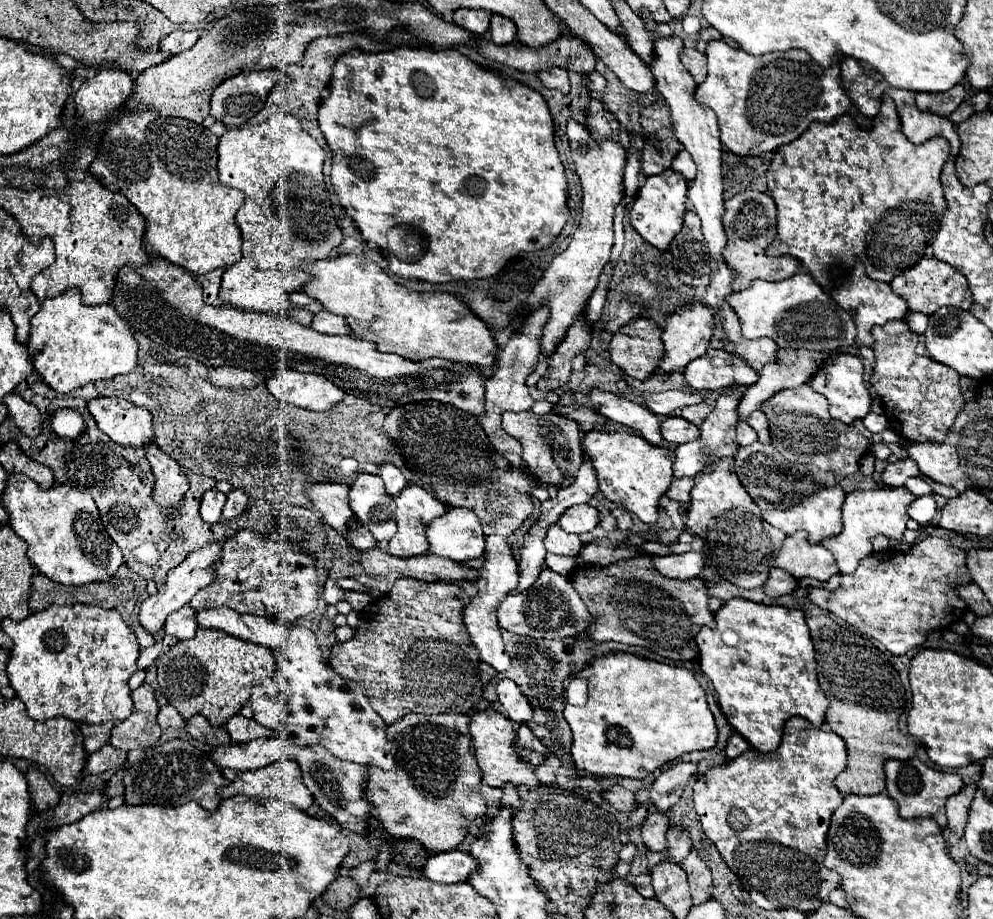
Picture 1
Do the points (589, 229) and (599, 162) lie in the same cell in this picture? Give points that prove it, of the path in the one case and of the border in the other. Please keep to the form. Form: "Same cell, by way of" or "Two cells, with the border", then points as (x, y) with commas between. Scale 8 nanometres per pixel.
Same cell, by way of (598, 215), (603, 172)

